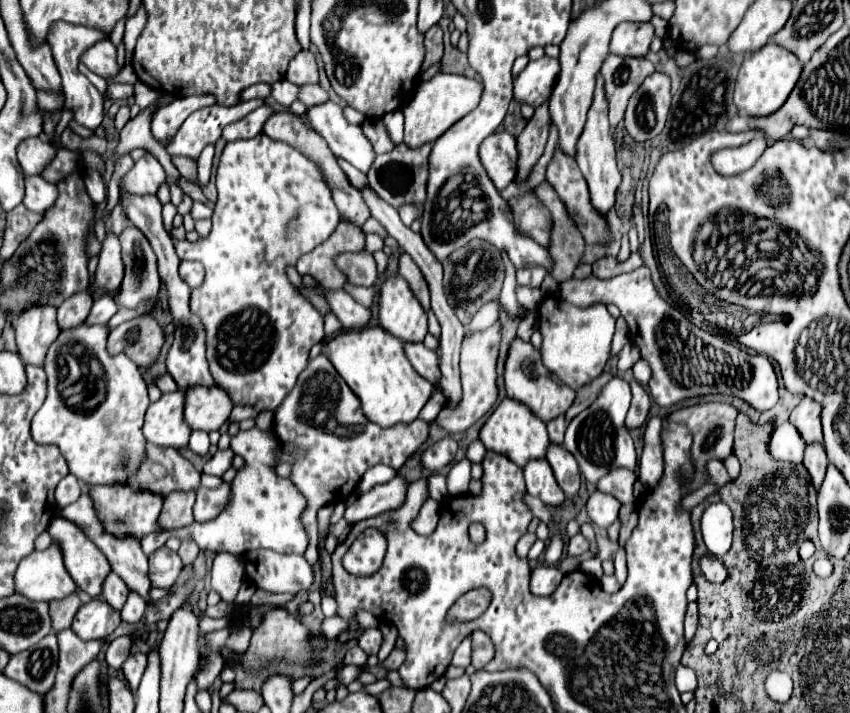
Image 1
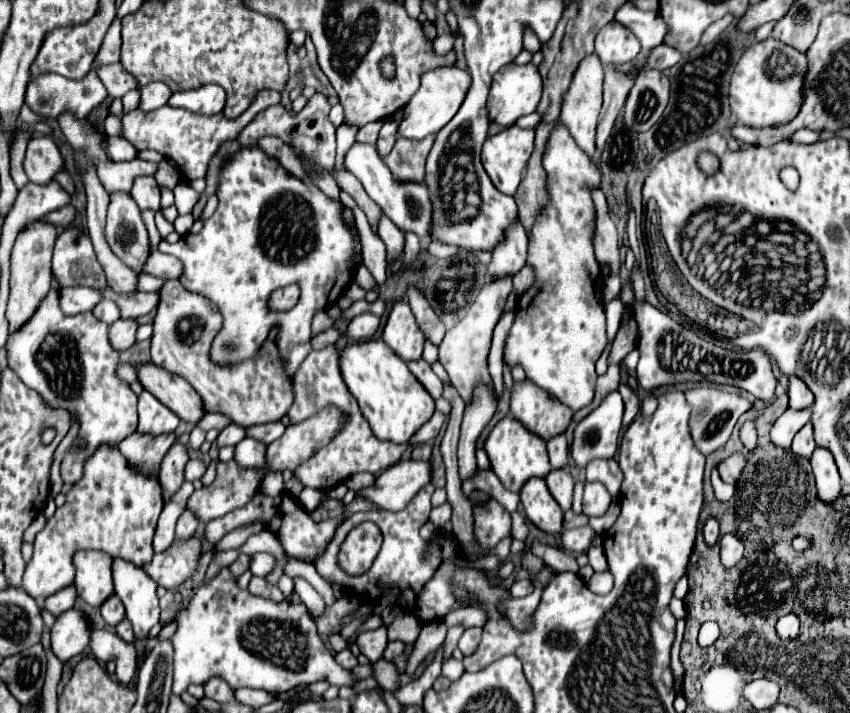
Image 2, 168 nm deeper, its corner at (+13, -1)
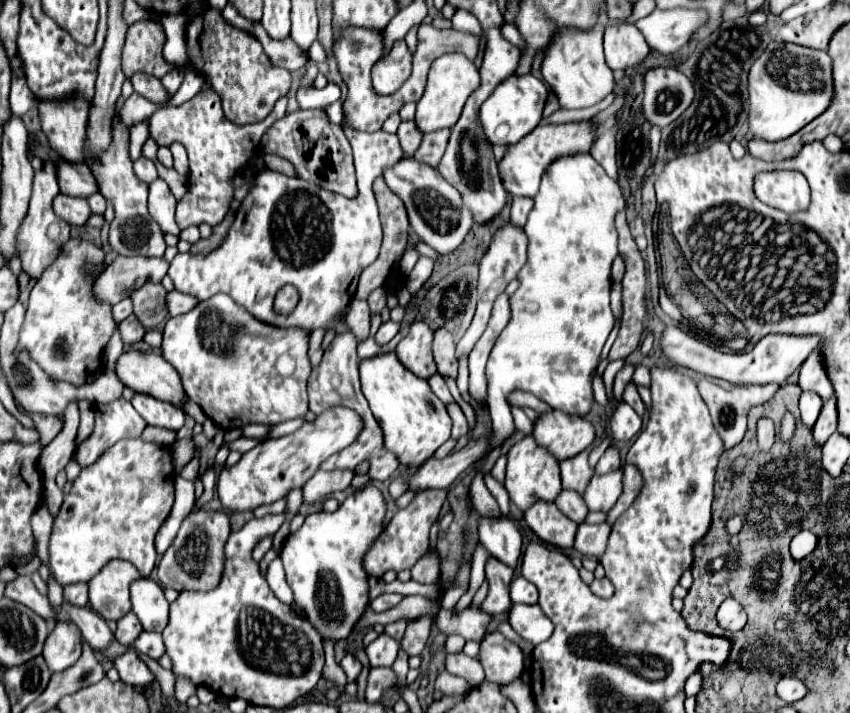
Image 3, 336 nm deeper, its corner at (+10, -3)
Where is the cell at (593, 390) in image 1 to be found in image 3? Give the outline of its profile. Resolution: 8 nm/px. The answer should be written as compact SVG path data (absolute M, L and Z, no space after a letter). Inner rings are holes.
M625 363L623 369L617 373L615 385L613 385L613 393L615 393L617 399L621 399L621 393L623 393L623 389L625 389L625 385L627 385L627 383L631 381L631 377L633 377L633 371L635 371L635 367L629 365L629 363Z

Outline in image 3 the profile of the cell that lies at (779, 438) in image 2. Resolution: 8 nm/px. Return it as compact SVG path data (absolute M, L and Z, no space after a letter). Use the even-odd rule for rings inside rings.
M803 391L799 397L799 409L801 409L801 423L813 425L817 421L817 415L821 411L821 397L815 391Z

